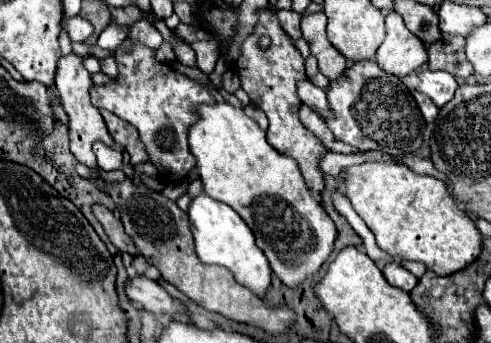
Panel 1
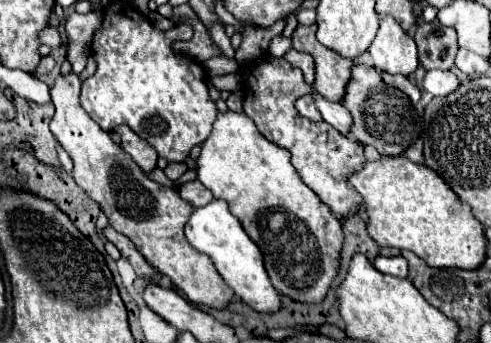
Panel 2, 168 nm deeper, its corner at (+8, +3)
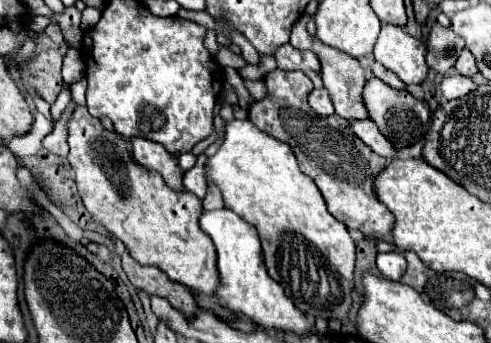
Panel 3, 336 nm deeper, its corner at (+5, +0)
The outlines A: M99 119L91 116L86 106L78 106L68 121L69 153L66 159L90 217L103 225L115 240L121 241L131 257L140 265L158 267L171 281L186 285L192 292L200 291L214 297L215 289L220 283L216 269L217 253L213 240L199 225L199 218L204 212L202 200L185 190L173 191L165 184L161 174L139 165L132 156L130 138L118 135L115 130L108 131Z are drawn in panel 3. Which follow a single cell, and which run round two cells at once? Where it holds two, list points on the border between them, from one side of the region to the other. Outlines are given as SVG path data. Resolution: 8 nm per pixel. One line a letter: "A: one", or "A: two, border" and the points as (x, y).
A: one

